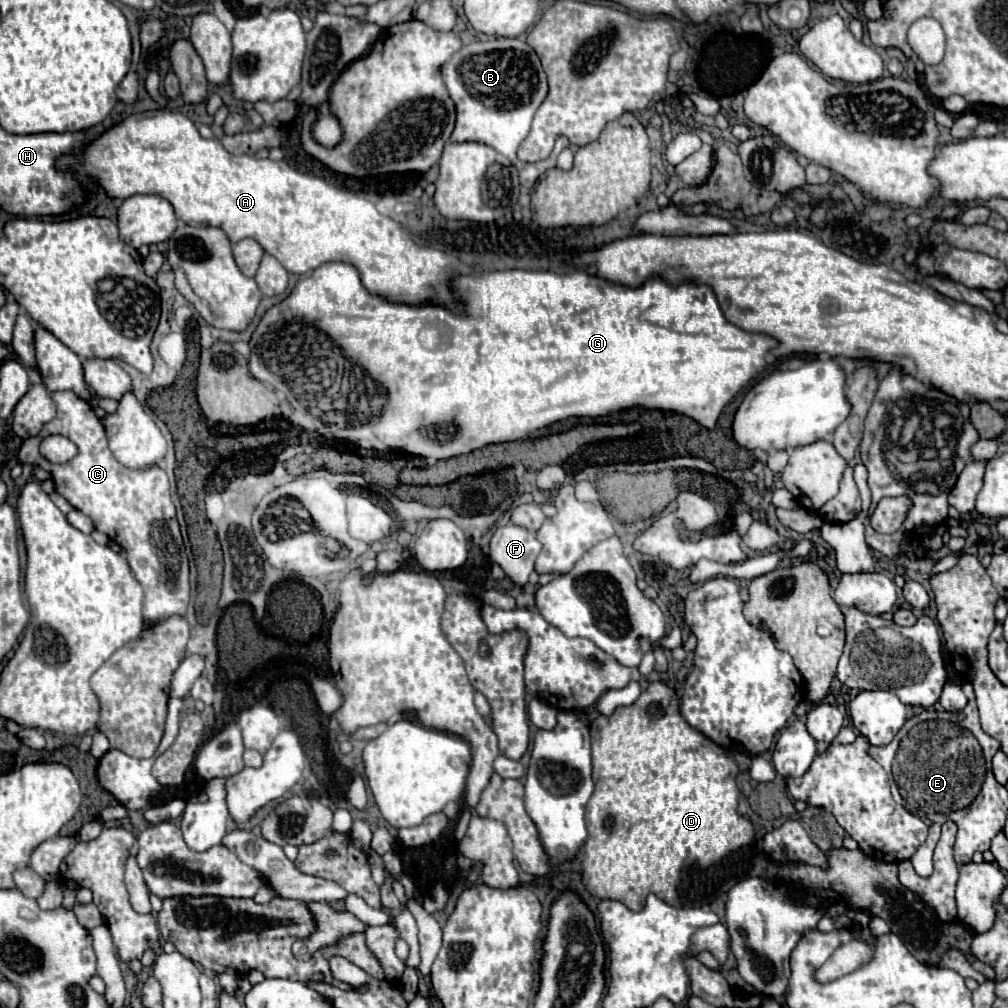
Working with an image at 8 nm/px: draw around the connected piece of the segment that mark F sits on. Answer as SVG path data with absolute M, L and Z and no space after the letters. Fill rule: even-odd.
M514 523L498 527L490 541L490 559L498 563L516 585L528 583L540 551L542 543L536 539L536 533Z

